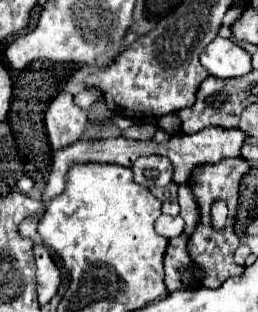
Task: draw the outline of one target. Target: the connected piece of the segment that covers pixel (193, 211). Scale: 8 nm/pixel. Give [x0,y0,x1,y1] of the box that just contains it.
[178,184,200,234]

